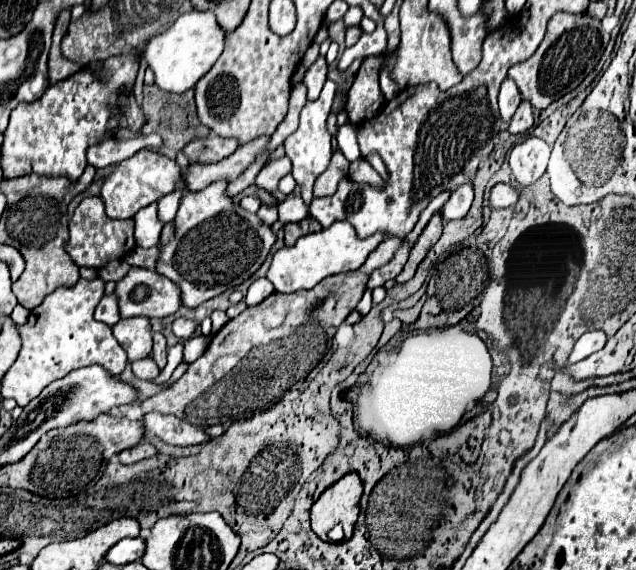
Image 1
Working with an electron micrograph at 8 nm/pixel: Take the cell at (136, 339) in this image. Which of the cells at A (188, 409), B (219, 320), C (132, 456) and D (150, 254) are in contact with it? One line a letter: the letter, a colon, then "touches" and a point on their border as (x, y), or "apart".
A: apart
B: apart
C: apart
D: apart

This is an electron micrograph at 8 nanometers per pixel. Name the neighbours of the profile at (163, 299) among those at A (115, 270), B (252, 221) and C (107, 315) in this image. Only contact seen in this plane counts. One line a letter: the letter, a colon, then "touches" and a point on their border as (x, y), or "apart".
A: touches (126, 274)
B: touches (173, 282)
C: touches (118, 303)

